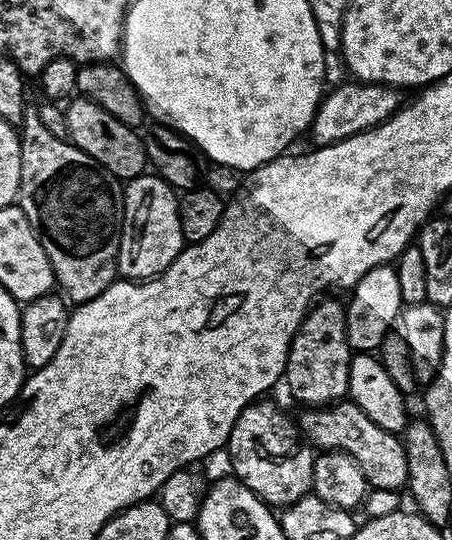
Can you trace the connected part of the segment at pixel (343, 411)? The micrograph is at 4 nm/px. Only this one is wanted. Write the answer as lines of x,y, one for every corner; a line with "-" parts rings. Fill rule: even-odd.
337,401
305,412
305,415
299,416
298,419
298,426
304,438
321,452
345,451
350,457
354,457
369,488
400,491
407,484
406,453
401,436
397,432
374,425
374,421
370,421
370,417
366,417
366,413
362,413
356,403

